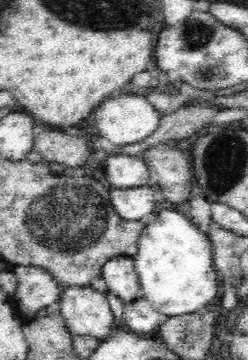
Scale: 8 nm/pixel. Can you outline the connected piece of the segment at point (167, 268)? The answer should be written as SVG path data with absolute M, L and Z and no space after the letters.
M164 209L142 232L135 251L134 266L142 296L124 307L120 326L131 333L154 335L162 319L192 314L210 307L222 285L213 267L211 242L184 214Z

